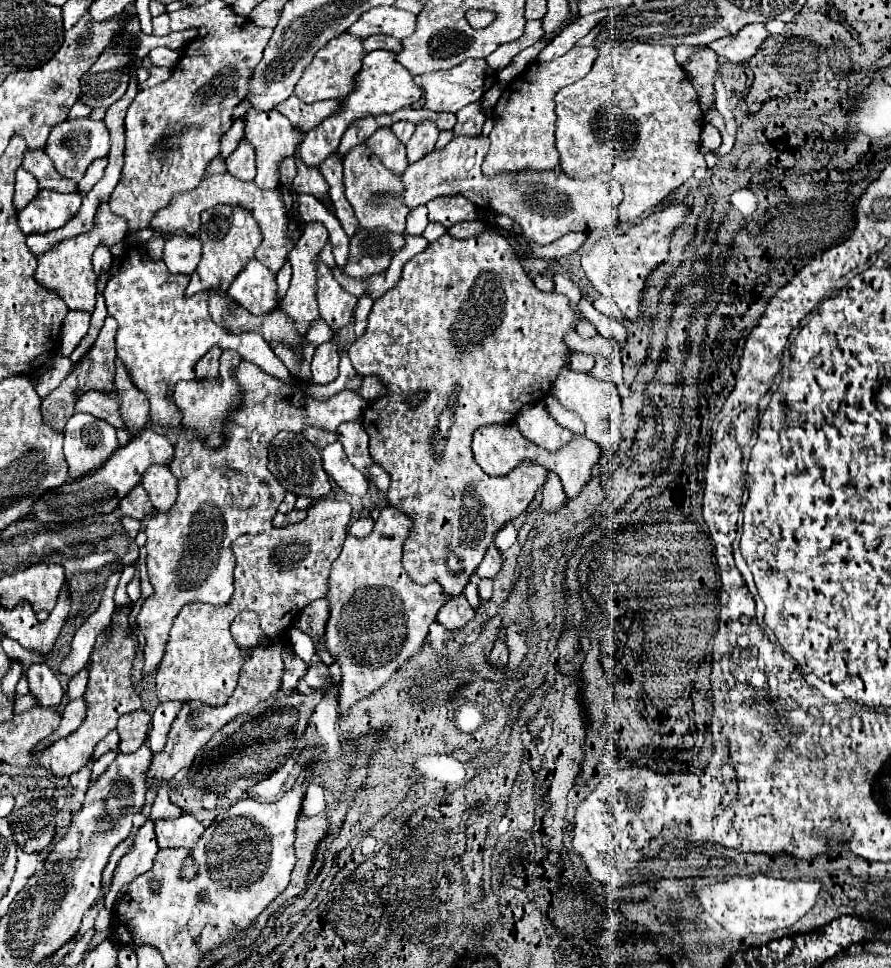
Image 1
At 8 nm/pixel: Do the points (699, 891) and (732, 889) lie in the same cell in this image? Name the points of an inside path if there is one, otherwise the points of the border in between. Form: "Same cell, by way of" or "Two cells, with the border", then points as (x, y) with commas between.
Same cell, by way of (715, 894)

